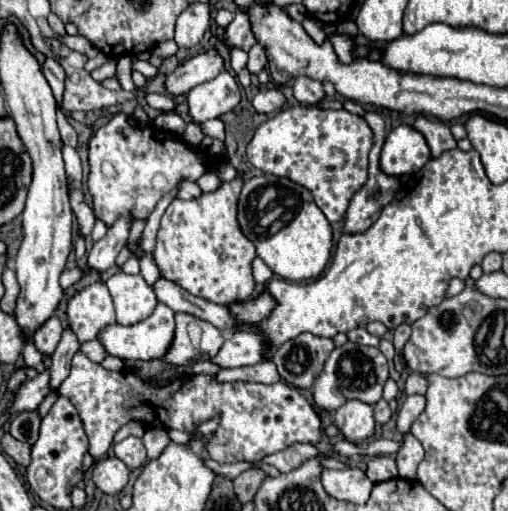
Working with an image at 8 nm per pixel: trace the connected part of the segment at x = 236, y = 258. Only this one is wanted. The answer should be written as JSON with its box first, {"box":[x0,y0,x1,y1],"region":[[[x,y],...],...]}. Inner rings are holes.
{"box":[153,173,257,305],"region":[[[237,173],[233,181],[223,181],[213,193],[201,193],[201,197],[191,201],[175,199],[161,219],[153,251],[153,261],[163,277],[175,281],[191,295],[219,305],[245,301],[255,289],[251,263],[257,257],[257,249],[237,223],[237,201],[243,183],[243,175]]]}

